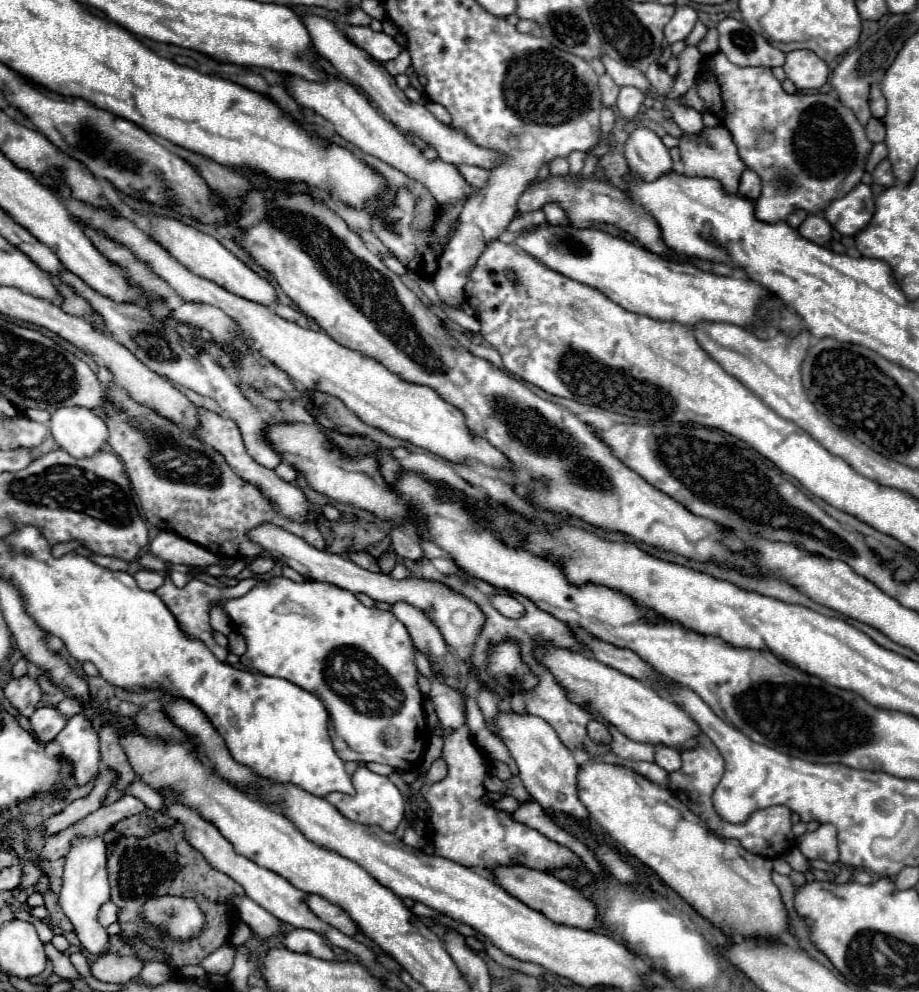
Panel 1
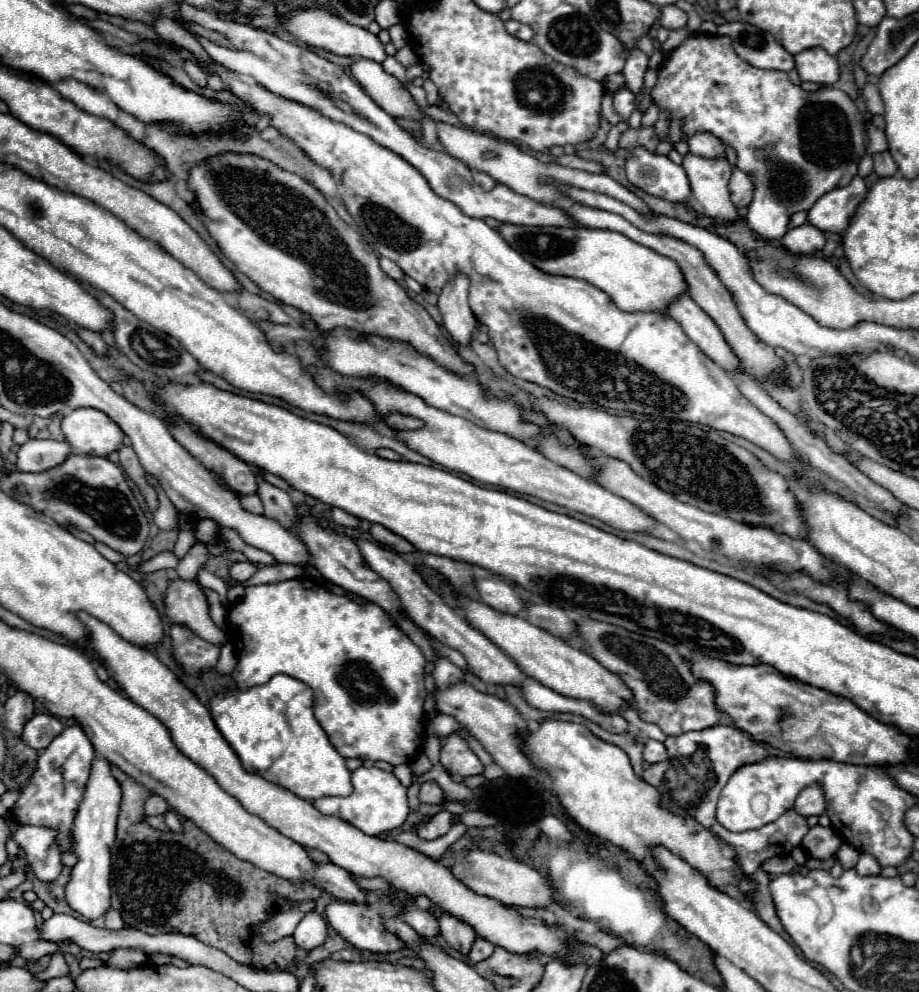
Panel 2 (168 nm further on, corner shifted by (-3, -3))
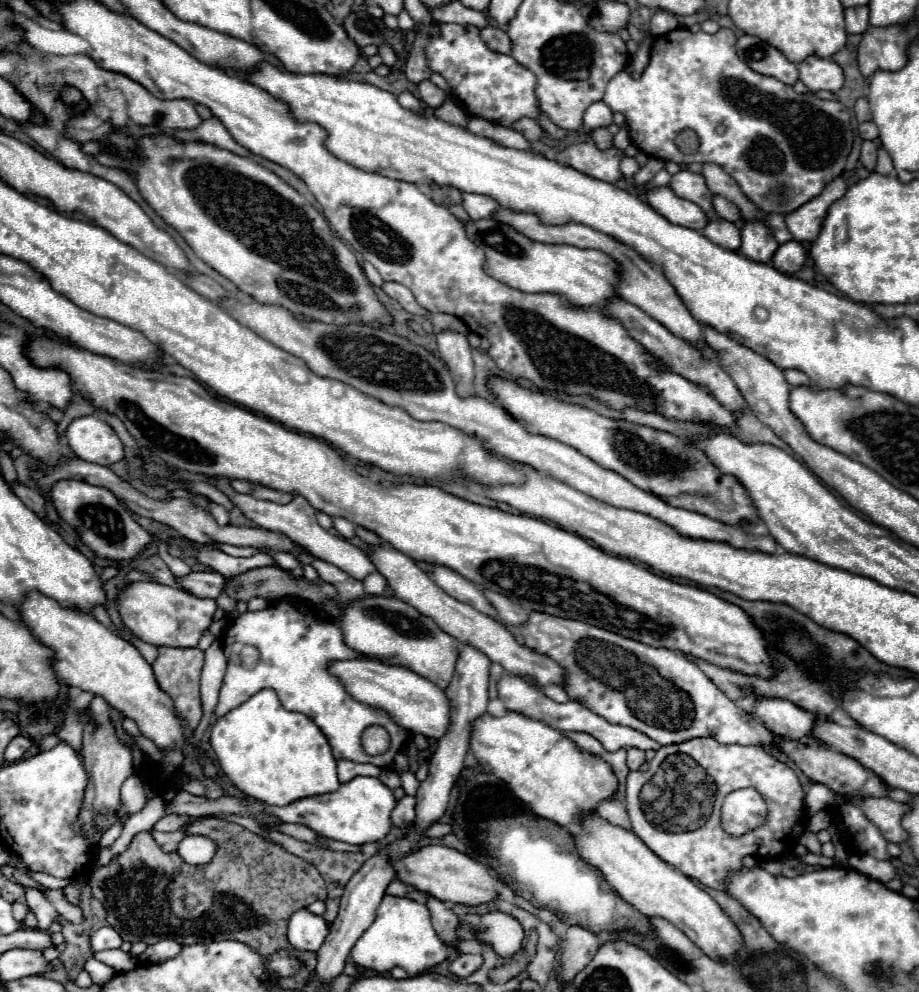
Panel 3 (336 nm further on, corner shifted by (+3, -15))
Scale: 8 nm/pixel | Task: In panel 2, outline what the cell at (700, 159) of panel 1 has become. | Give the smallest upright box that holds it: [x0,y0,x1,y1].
[682,154,738,224]

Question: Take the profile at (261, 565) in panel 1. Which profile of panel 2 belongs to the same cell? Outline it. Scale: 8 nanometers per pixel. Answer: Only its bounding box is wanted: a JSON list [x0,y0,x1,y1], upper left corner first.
[228,562,256,582]

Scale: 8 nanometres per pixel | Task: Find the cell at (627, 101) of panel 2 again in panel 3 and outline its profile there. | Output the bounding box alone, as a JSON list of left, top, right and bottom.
[584,102,612,130]

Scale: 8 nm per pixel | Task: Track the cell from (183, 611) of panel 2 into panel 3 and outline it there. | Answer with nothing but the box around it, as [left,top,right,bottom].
[118,582,216,648]

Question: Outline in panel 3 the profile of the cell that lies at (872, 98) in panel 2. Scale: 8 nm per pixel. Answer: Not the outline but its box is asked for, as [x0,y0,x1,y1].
[856,98,872,122]

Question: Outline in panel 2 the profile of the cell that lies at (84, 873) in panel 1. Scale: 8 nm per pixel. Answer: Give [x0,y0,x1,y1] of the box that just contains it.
[66,758,122,920]

